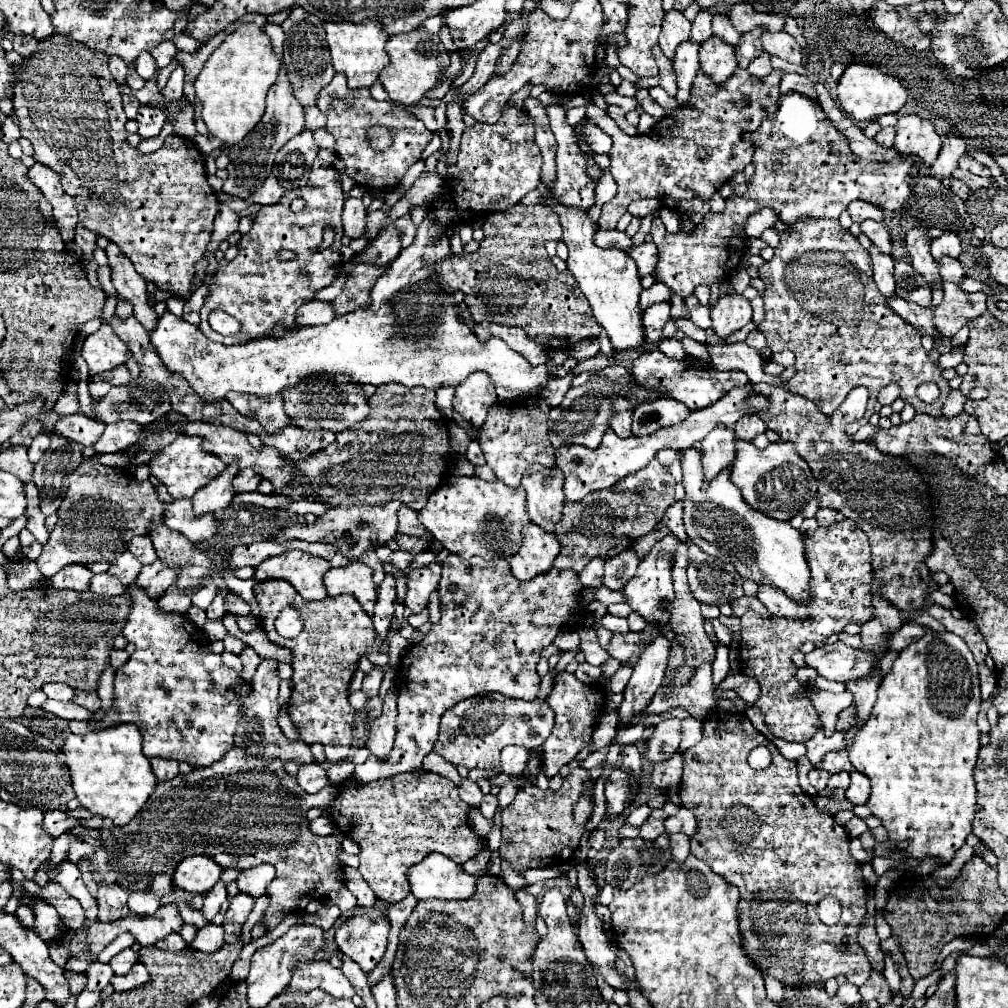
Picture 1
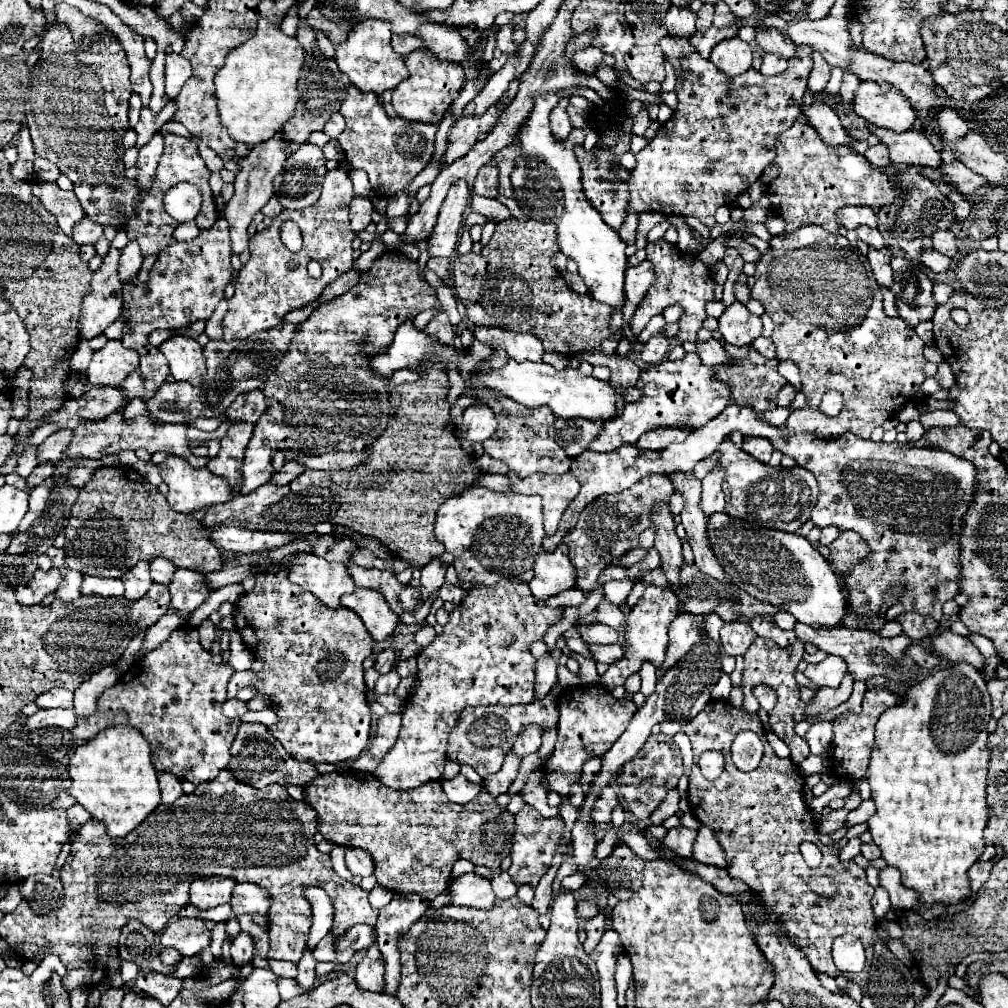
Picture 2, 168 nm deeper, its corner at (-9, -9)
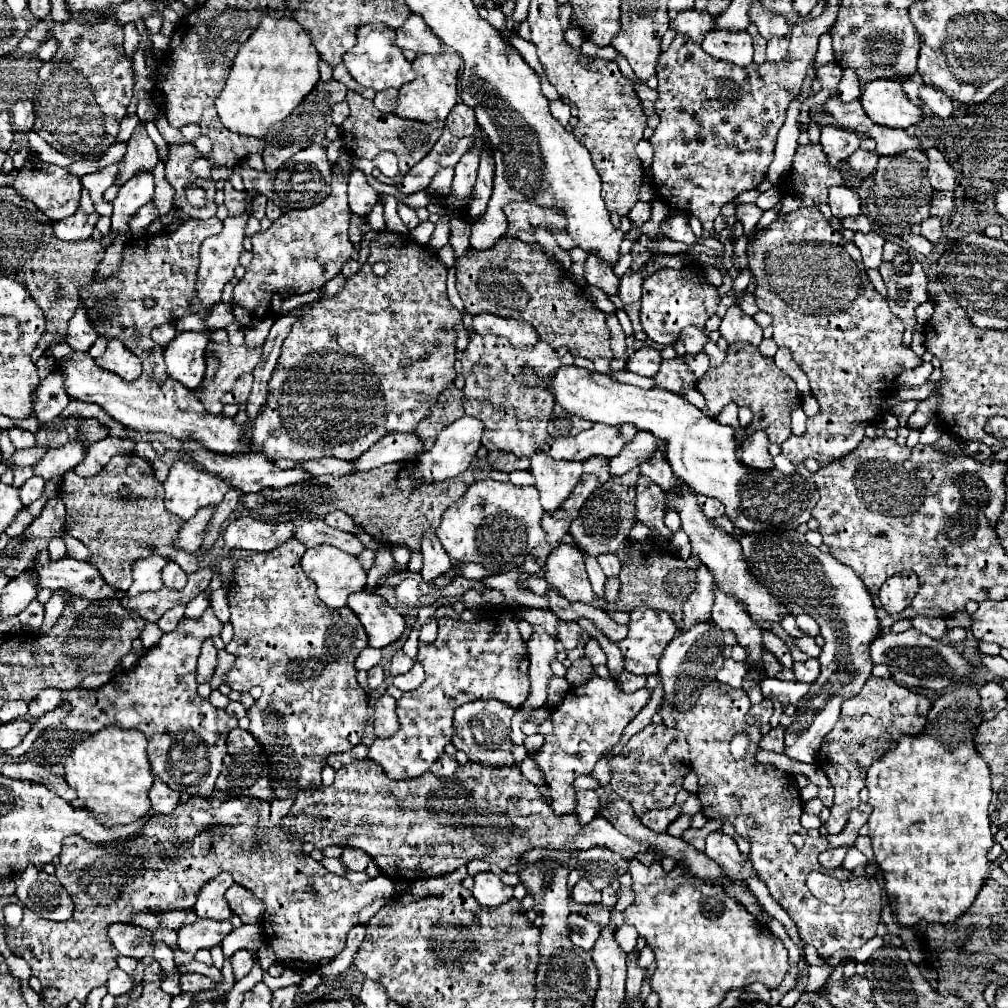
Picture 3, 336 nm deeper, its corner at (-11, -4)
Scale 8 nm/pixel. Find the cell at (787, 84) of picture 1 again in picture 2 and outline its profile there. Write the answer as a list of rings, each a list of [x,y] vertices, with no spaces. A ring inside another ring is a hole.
[[[814,101],[812,105],[802,105],[802,113],[808,117],[808,123],[820,133],[824,143],[836,147],[836,145],[848,145],[856,153],[864,153],[868,149],[868,141],[858,141],[852,143],[846,129],[840,125],[840,119],[836,111],[824,103],[824,101]]]

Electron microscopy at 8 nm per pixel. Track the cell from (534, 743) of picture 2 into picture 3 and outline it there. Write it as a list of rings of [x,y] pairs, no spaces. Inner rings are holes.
[[[532,626],[532,636],[526,642],[528,646],[528,658],[530,658],[530,696],[522,704],[522,710],[526,712],[526,720],[522,726],[524,734],[536,734],[538,724],[532,720],[532,714],[536,712],[538,706],[546,704],[546,690],[548,690],[548,680],[554,676],[550,670],[550,662],[556,658],[556,640],[542,628],[542,626]]]

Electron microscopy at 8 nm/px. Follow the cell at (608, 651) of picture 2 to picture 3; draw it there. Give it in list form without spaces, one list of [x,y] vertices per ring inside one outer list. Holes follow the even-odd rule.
[[[560,620],[558,626],[556,626],[556,640],[560,640],[566,650],[572,650],[572,648],[580,646],[578,632],[576,632],[576,624],[574,622],[568,624],[568,622],[562,622]]]

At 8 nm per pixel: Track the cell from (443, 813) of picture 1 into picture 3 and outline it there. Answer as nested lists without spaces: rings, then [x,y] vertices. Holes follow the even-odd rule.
[[[366,758],[336,770],[334,782],[338,784],[298,792],[288,818],[280,826],[286,832],[298,834],[302,844],[312,842],[318,850],[332,844],[360,848],[396,882],[442,876],[458,870],[458,866],[466,866],[474,858],[506,870],[532,848],[566,852],[594,848],[594,834],[596,846],[604,846],[626,860],[634,860],[640,852],[650,852],[650,846],[626,838],[606,818],[594,818],[590,824],[572,830],[572,820],[554,818],[546,798],[522,776],[516,764],[460,766],[454,778],[436,778],[436,774],[428,772],[422,778],[394,782],[386,778],[382,766]],[[486,802],[492,802],[492,810],[488,810]]]

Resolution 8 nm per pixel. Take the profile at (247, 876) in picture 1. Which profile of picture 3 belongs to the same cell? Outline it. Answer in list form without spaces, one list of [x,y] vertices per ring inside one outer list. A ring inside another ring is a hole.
[[[234,884],[230,890],[226,890],[226,902],[244,924],[260,924],[264,918],[264,902],[240,884]]]

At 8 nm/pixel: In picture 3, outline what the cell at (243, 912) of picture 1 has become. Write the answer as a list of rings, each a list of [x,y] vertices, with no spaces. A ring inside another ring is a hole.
[[[246,950],[236,952],[236,954],[230,958],[230,962],[232,962],[232,970],[234,970],[234,978],[236,978],[236,980],[242,980],[242,978],[250,972],[250,968],[252,968],[252,964],[254,964],[252,954],[246,952]]]

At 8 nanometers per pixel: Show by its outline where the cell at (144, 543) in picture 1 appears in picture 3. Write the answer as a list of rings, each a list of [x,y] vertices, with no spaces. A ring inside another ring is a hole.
[[[170,562],[170,564],[162,570],[162,578],[164,578],[164,586],[166,586],[166,588],[182,590],[182,588],[186,586],[188,574],[186,574],[176,562]]]

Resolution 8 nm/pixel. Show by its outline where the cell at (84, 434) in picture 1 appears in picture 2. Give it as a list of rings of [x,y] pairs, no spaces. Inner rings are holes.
[[[56,431],[38,447],[38,461],[60,461],[64,459],[64,451],[68,451],[68,443],[72,441],[72,431]]]

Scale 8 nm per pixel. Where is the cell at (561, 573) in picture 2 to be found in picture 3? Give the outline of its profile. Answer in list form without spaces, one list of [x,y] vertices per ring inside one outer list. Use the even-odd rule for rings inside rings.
[[[560,544],[548,556],[546,562],[546,582],[560,590],[570,602],[592,602],[596,594],[592,592],[584,558],[576,546]]]

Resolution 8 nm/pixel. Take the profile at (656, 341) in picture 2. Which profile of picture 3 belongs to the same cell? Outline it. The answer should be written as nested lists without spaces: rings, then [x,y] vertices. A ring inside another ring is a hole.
[[[644,346],[644,348],[640,348],[638,352],[634,352],[634,354],[628,358],[626,370],[628,370],[628,372],[634,372],[634,374],[638,374],[638,376],[650,376],[650,378],[652,378],[652,376],[658,372],[660,362],[662,362],[660,352],[654,350],[652,346]]]

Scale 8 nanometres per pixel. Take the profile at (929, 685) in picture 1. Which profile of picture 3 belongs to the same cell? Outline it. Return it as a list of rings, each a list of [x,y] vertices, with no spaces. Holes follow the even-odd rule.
[[[962,682],[958,686],[956,692],[950,692],[950,694],[944,694],[940,696],[930,714],[928,714],[928,724],[926,724],[926,730],[924,734],[918,734],[918,736],[902,736],[900,742],[896,744],[890,744],[890,752],[884,754],[884,758],[876,760],[870,768],[868,768],[868,778],[866,778],[866,788],[870,792],[870,798],[868,798],[868,804],[872,806],[872,814],[868,818],[868,828],[870,828],[870,840],[872,840],[872,850],[874,850],[874,862],[884,878],[884,888],[886,888],[886,894],[888,894],[888,900],[890,904],[896,904],[896,920],[898,924],[902,926],[916,926],[920,922],[940,922],[940,924],[954,924],[956,918],[960,918],[968,908],[970,904],[976,900],[980,888],[984,886],[984,880],[986,880],[986,872],[988,872],[988,850],[992,848],[992,834],[990,834],[990,818],[988,818],[988,804],[990,804],[990,796],[992,796],[992,790],[990,790],[990,770],[988,770],[988,764],[980,758],[980,754],[976,752],[974,748],[974,734],[976,734],[976,728],[978,724],[982,722],[980,718],[980,710],[978,710],[978,704],[980,704],[980,696],[978,696],[978,688],[972,684],[972,682]]]

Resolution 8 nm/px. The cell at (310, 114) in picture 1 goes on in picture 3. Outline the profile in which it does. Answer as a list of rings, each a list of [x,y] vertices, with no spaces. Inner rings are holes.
[[[342,100],[332,108],[332,120],[336,126],[340,126],[346,120],[346,116],[348,116],[348,104]]]

